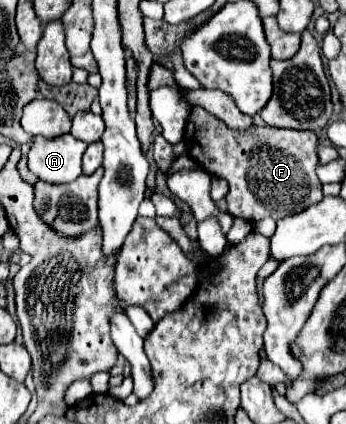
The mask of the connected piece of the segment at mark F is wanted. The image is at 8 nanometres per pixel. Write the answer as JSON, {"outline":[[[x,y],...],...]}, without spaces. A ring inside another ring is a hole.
{"outline":[[[193,106],[185,130],[187,134],[183,136],[183,142],[187,144],[187,154],[205,172],[229,182],[229,194],[225,200],[231,216],[249,222],[257,222],[265,216],[279,220],[291,212],[301,212],[323,198],[321,182],[315,176],[319,162],[319,140],[315,132],[271,126],[255,126],[253,130],[237,132],[229,130],[219,118],[211,116],[201,106]]]}

